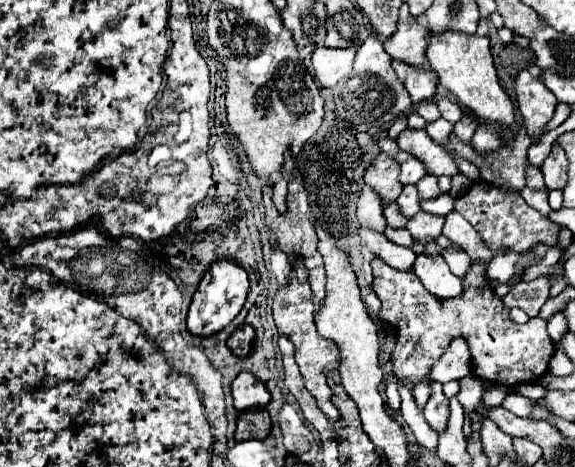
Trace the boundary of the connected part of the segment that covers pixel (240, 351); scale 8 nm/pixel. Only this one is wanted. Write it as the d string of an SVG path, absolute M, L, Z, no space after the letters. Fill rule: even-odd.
M244 325L232 333L228 339L228 349L236 357L248 357L252 353L252 341L254 341L254 329L250 325Z

